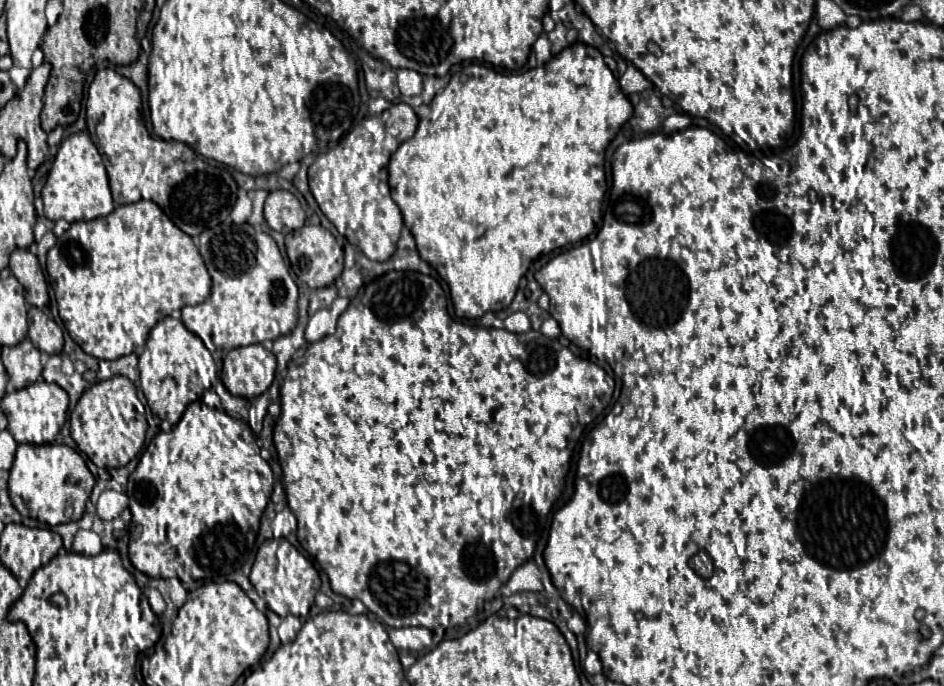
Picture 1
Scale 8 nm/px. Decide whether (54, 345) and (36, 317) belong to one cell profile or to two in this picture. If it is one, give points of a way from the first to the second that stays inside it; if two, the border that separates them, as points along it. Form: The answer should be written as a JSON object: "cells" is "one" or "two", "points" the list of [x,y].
{"cells":"one","points":[[45,331]]}

